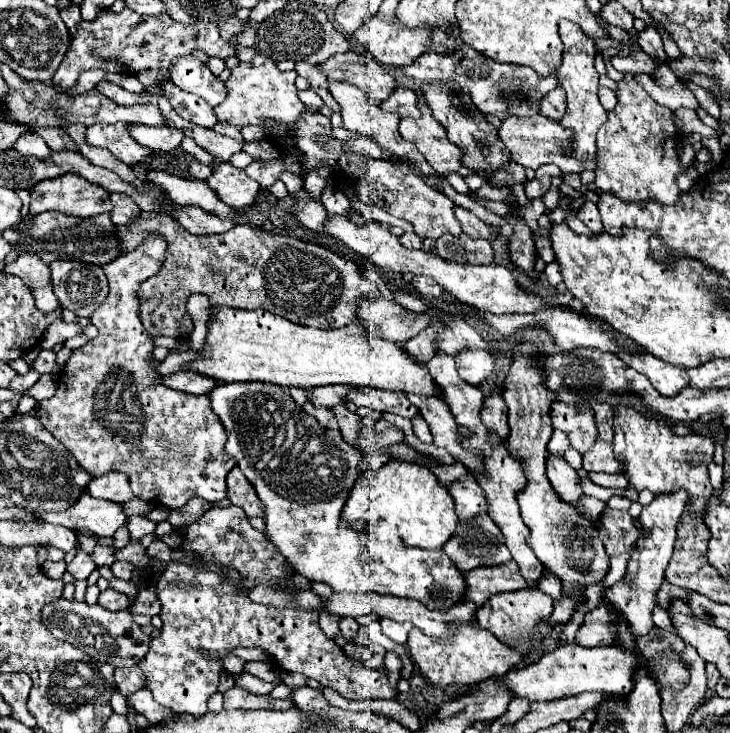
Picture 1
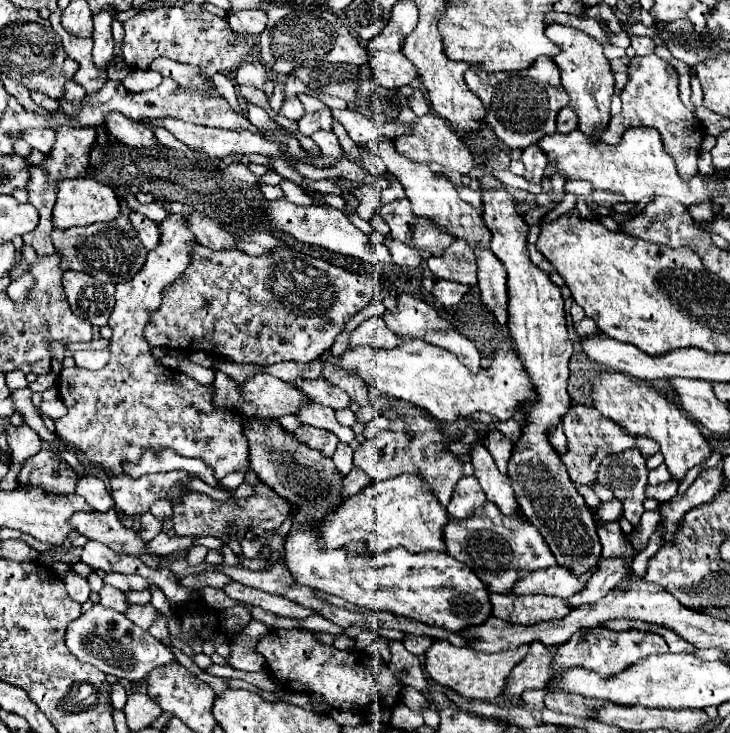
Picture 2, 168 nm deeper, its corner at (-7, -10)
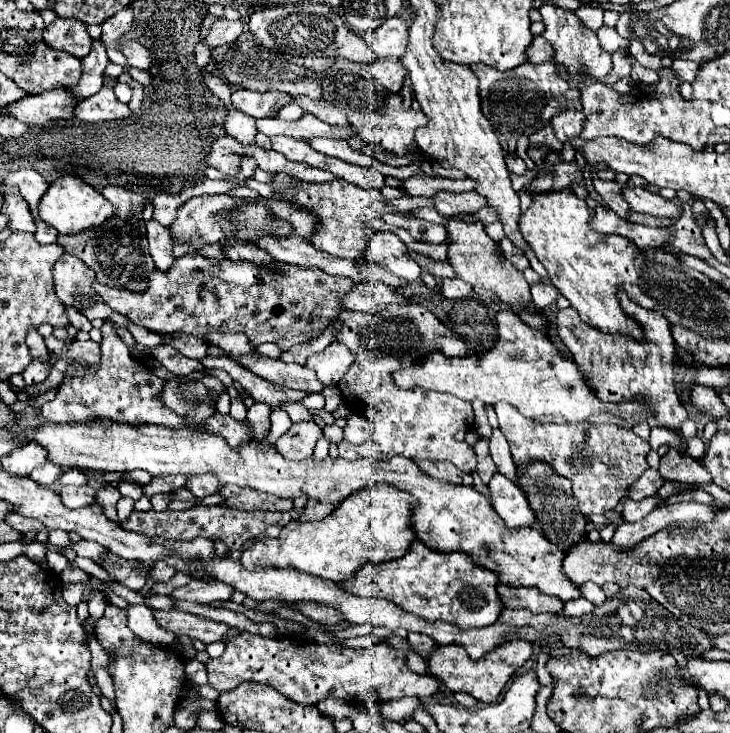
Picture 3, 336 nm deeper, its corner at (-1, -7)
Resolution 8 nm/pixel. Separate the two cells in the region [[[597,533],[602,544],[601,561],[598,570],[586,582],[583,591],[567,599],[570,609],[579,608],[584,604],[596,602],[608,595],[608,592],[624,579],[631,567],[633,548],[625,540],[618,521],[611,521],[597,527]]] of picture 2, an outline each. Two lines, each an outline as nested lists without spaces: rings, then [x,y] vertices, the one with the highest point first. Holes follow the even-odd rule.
[[[611,521],[597,527],[597,533],[602,544],[601,558],[609,558],[614,555],[620,557],[632,558],[633,548],[625,540],[625,534],[622,532],[618,521]]]
[[[618,555],[604,558],[599,563],[598,570],[586,582],[583,591],[576,592],[576,595],[567,599],[570,609],[579,608],[579,606],[596,602],[607,596],[608,592],[617,587],[620,580],[624,579],[631,567],[630,558]]]

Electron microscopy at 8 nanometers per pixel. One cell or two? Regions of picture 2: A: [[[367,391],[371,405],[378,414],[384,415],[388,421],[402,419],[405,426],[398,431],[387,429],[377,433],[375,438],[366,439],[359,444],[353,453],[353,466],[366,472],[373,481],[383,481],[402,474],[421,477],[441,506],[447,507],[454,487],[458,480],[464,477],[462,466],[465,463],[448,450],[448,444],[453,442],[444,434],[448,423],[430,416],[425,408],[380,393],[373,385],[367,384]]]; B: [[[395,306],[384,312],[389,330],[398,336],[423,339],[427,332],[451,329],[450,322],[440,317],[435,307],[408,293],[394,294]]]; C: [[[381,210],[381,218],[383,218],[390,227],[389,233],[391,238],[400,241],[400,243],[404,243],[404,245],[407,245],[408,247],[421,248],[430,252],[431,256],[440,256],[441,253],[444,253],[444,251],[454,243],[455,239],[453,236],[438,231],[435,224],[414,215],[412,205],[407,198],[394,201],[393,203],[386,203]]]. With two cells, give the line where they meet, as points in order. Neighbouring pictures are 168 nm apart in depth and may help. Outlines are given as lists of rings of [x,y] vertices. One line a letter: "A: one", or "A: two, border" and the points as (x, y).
A: one
B: one
C: one

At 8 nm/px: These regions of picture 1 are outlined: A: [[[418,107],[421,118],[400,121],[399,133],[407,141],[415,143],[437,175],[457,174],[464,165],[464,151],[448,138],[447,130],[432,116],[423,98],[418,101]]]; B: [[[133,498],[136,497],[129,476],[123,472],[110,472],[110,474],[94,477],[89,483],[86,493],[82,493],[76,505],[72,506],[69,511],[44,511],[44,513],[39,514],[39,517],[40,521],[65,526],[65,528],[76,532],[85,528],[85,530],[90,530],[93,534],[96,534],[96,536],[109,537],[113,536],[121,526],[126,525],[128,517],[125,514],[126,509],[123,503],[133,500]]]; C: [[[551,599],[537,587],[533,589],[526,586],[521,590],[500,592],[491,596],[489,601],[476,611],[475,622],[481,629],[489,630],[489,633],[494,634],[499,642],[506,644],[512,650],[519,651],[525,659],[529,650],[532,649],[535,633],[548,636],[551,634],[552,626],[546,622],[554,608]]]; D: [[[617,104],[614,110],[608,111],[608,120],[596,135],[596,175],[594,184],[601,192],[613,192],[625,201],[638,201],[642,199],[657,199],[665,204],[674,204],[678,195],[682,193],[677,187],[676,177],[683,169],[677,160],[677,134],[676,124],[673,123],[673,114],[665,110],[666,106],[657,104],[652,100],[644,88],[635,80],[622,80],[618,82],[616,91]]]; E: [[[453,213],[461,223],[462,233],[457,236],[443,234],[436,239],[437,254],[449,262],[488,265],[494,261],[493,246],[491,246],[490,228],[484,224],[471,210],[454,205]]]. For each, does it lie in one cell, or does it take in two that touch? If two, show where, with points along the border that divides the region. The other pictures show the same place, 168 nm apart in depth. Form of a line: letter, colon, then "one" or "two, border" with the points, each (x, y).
A: one
B: two, border (86, 493), (88, 492), (97, 498), (109, 499), (122, 504)
C: one
D: one
E: two, border (462, 233), (467, 233), (476, 238), (489, 239)

